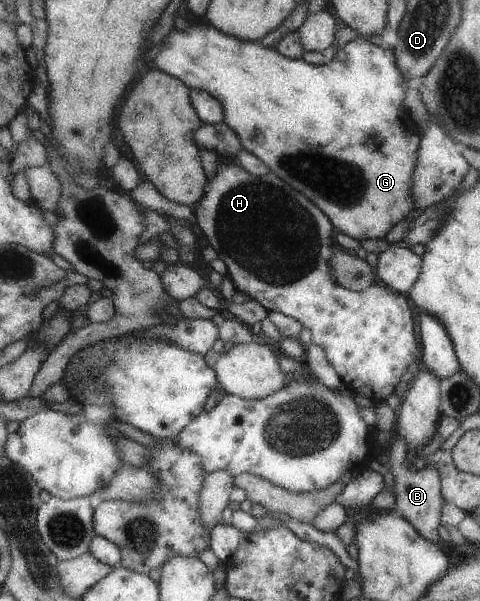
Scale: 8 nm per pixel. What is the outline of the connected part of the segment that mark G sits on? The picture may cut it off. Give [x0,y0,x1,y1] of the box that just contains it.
[152,24,420,241]

